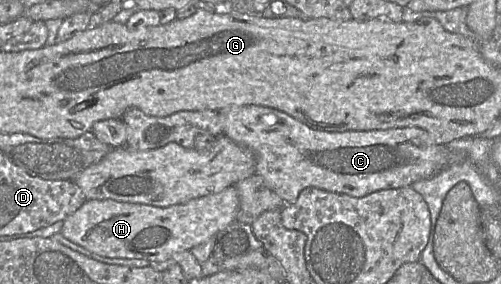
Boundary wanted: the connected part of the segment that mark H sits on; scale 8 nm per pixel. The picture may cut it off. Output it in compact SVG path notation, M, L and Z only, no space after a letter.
M235 186L217 194L192 199L184 204L156 207L111 199L86 200L63 221L61 234L95 254L109 258L163 262L173 255L189 251L236 221L239 196Z

